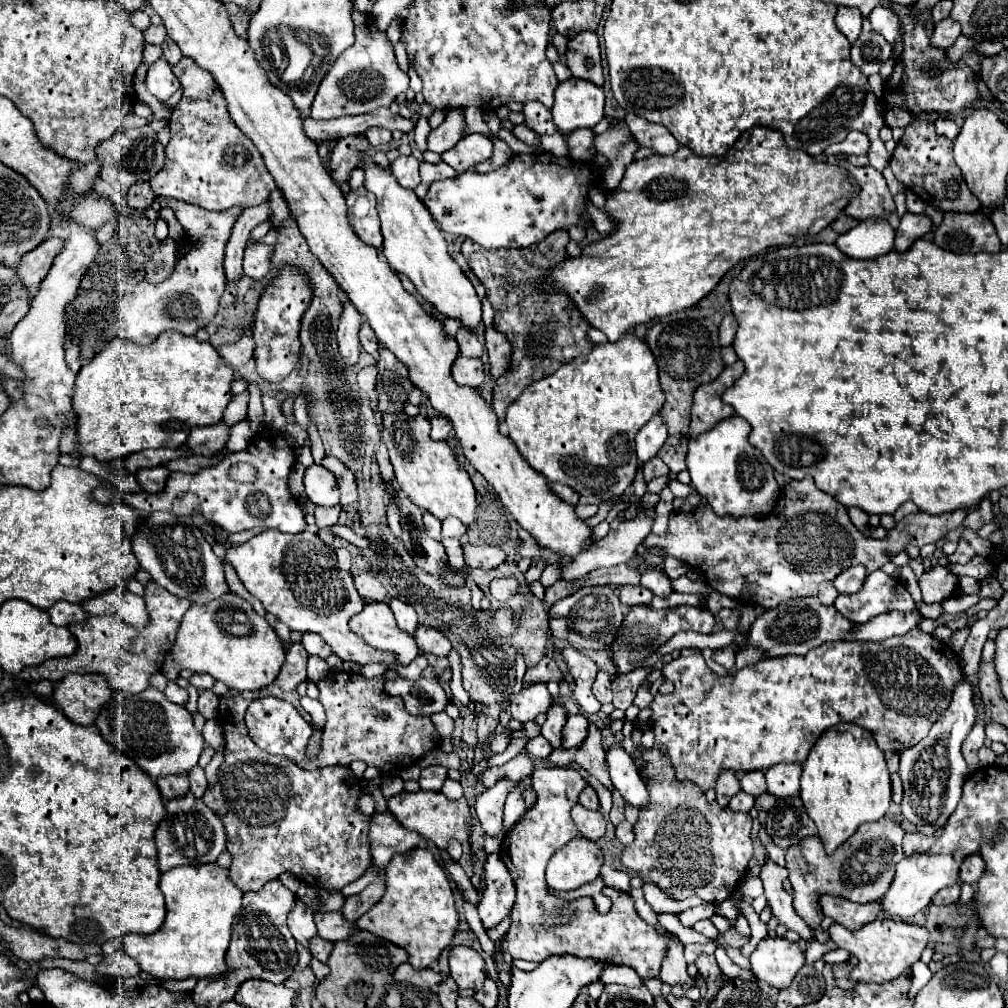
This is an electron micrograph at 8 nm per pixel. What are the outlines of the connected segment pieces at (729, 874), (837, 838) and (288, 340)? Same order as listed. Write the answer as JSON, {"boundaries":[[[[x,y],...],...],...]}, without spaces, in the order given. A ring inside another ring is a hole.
{"boundaries":[[[[635,729],[631,739],[639,747],[645,759],[645,775],[651,775],[653,781],[647,783],[651,803],[647,809],[639,813],[639,821],[635,823],[635,841],[625,847],[621,863],[633,871],[639,873],[645,881],[655,883],[659,889],[667,891],[675,899],[683,899],[689,895],[699,895],[705,899],[705,903],[719,905],[721,901],[729,899],[729,895],[735,891],[739,881],[743,879],[747,871],[747,863],[753,857],[753,845],[751,845],[751,817],[747,813],[735,813],[731,809],[721,809],[717,803],[707,803],[705,793],[693,785],[691,781],[677,781],[675,771],[669,767],[667,755],[659,751],[655,745],[653,751],[645,751],[641,747],[641,735],[643,731]]],[[[853,723],[835,725],[827,733],[823,733],[819,737],[819,741],[813,745],[807,761],[803,763],[801,799],[803,799],[807,815],[817,825],[819,839],[825,847],[827,855],[831,855],[841,843],[845,843],[857,831],[857,827],[861,823],[881,819],[891,805],[891,781],[889,781],[889,771],[885,765],[883,751],[877,747],[873,735],[859,725],[853,725]]],[[[281,269],[281,273],[277,273],[277,277],[263,289],[253,323],[253,341],[257,373],[265,381],[279,383],[297,369],[301,353],[301,317],[305,315],[305,309],[309,309],[309,297],[313,297],[309,277],[305,277],[305,273],[297,273],[297,269]]]]}

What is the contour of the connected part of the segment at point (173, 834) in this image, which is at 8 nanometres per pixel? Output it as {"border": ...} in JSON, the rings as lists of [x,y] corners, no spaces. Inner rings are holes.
{"border":[[[191,791],[185,797],[165,801],[165,819],[155,831],[159,871],[165,873],[179,865],[205,865],[213,863],[225,851],[225,829],[221,819]]]}

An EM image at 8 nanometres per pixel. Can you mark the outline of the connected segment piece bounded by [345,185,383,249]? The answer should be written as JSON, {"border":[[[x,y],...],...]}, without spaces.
{"border":[[[361,185],[359,189],[353,189],[345,195],[347,207],[349,207],[349,223],[353,225],[355,233],[367,243],[373,245],[375,249],[381,247],[383,237],[379,229],[379,217],[375,209],[375,197],[373,193],[365,191]]]}

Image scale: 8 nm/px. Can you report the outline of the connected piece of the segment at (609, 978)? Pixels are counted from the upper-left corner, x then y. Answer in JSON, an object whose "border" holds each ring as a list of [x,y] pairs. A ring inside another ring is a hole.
{"border":[[[607,965],[603,975],[601,975],[601,981],[607,985],[607,983],[621,983],[621,985],[627,985],[627,987],[635,987],[635,985],[643,985],[643,979],[637,977],[635,969],[629,969],[625,965]]]}

